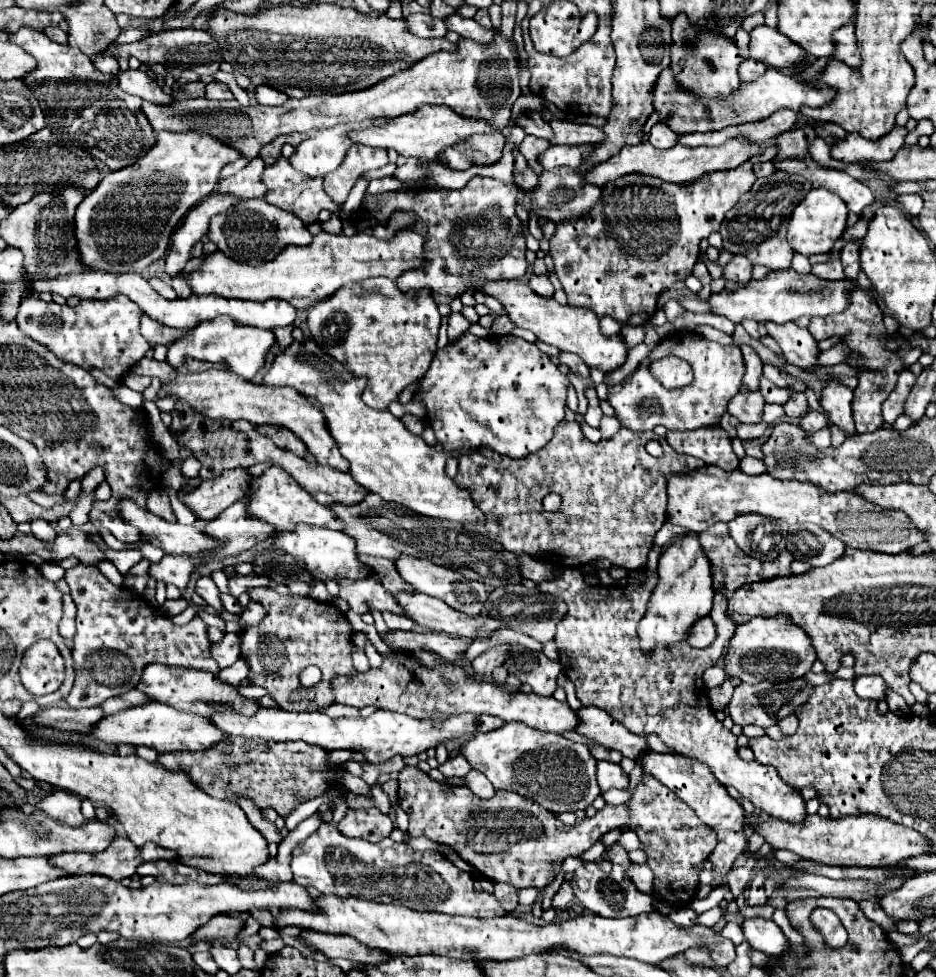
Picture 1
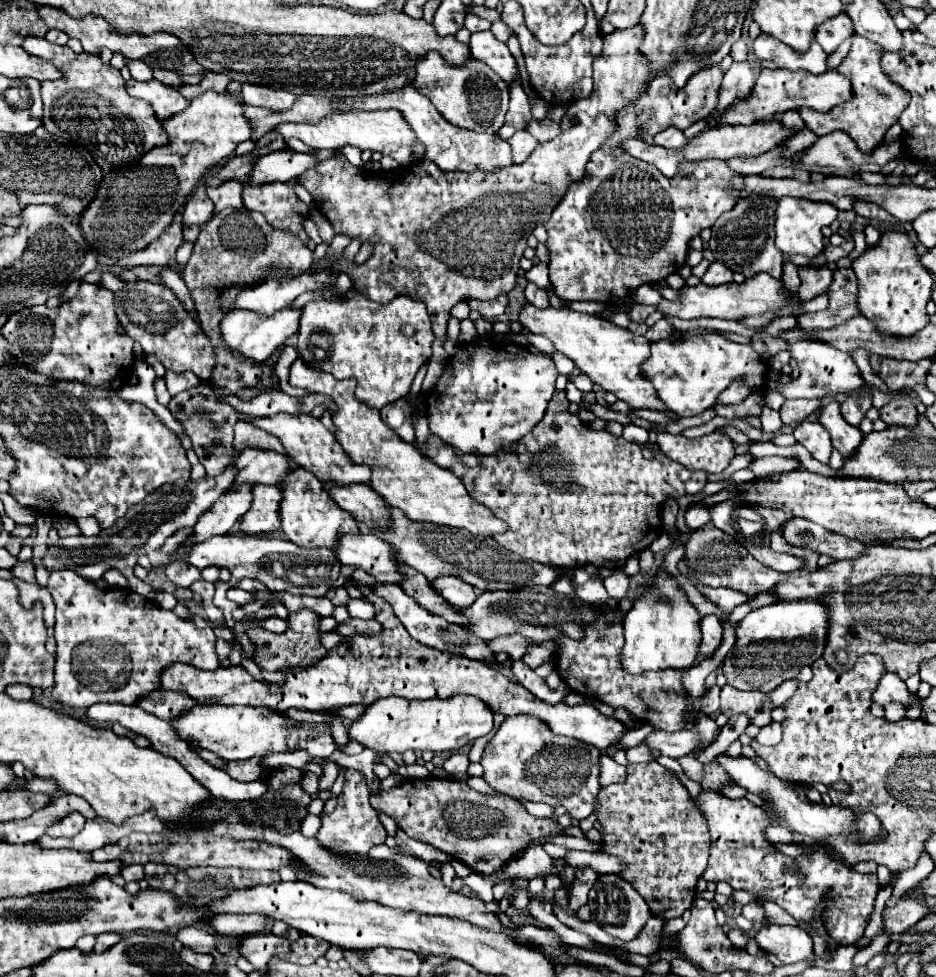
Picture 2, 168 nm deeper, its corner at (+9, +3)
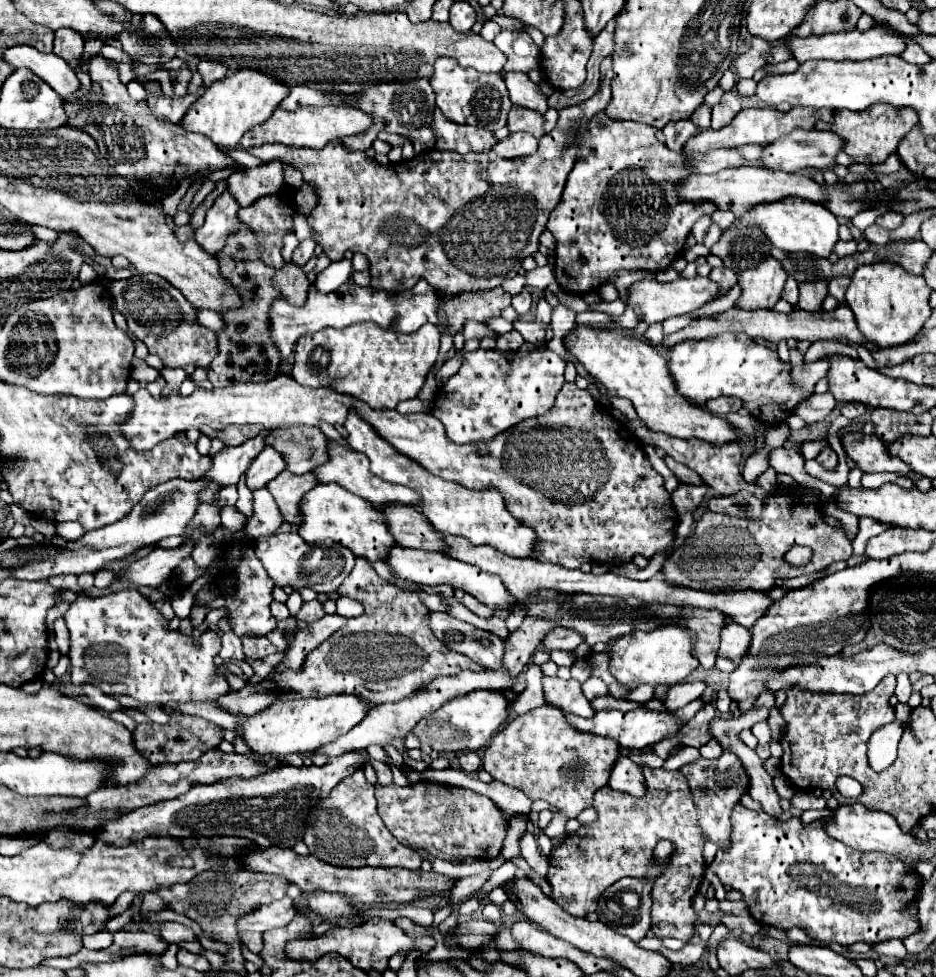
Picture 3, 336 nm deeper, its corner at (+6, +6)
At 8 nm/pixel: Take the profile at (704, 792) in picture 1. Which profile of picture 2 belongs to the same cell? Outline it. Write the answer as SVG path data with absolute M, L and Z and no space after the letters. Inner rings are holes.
M701 790L699 796L693 796L691 800L707 818L711 832L711 856L709 866L703 872L707 882L725 880L733 890L749 890L751 894L759 894L759 898L763 896L777 902L795 920L805 924L819 916L819 910L825 910L825 928L841 946L855 944L863 936L879 892L875 874L857 874L839 860L819 852L807 852L797 860L777 852L763 836L765 828L769 826L769 816L747 798L731 800L715 790ZM827 892L829 900L821 900Z

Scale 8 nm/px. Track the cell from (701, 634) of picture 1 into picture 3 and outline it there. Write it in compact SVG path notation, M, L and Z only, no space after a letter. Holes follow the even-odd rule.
M728 623L724 627L724 633L720 635L720 653L716 659L716 667L726 673L734 671L740 665L740 661L748 655L750 639L750 629L736 623Z

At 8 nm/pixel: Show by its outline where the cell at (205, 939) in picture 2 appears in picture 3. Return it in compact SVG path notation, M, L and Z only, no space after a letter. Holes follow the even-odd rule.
M160 921L158 923L158 933L164 941L168 943L180 943L180 941L196 941L196 935L180 925L180 923L174 923L174 921Z

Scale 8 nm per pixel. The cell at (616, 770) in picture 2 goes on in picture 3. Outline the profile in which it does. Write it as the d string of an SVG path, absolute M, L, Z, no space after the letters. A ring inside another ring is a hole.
M620 757L620 761L616 761L616 769L612 769L608 785L616 791L624 791L634 797L642 797L646 793L646 781L642 769L630 757Z

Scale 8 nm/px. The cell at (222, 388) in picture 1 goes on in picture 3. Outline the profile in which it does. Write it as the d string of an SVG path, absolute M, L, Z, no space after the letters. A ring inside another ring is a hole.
M330 441L330 461L320 465L320 469L314 469L314 473L318 475L320 483L338 483L344 489L348 489L350 493L356 493L356 495L368 499L376 507L380 507L380 505L384 507L384 505L390 505L390 503L400 503L400 505L412 505L412 507L420 509L420 505L422 505L422 497L418 493L414 493L412 489L392 485L392 483L380 479L378 475L374 475L370 471L370 461L368 461L368 457L364 453L344 449L334 441Z

